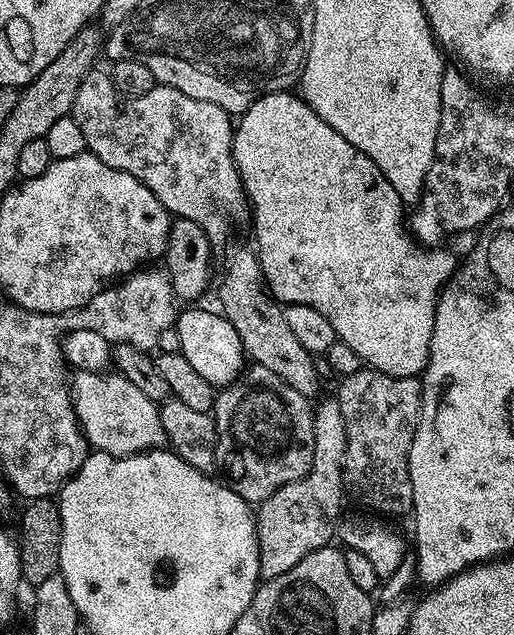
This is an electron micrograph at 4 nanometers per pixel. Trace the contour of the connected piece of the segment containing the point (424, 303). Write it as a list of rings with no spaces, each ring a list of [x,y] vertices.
[[[286,91],[284,93],[269,93],[256,107],[246,109],[240,114],[239,120],[236,122],[233,131],[233,158],[237,164],[237,170],[241,176],[241,182],[245,188],[245,195],[248,204],[251,206],[251,221],[253,217],[253,229],[257,232],[257,245],[255,244],[255,252],[259,260],[261,260],[261,270],[265,276],[265,283],[270,293],[278,302],[285,305],[306,305],[307,307],[315,307],[315,311],[320,311],[327,319],[327,323],[331,323],[331,327],[335,327],[339,340],[347,343],[347,347],[351,347],[351,351],[355,351],[355,355],[359,355],[362,362],[370,369],[378,369],[380,373],[386,373],[392,377],[417,377],[425,372],[427,363],[429,362],[429,352],[431,351],[431,335],[435,331],[435,311],[437,310],[437,299],[441,295],[442,289],[445,288],[447,282],[456,274],[459,268],[458,258],[449,257],[448,248],[445,247],[422,247],[413,240],[407,228],[407,209],[402,205],[399,195],[395,191],[395,187],[391,187],[391,183],[387,183],[387,175],[383,175],[383,171],[379,171],[379,167],[375,167],[375,163],[367,155],[363,155],[363,151],[359,151],[355,147],[351,147],[351,143],[347,143],[347,139],[343,139],[343,135],[339,135],[339,131],[335,131],[327,124],[319,114],[314,111],[296,92]]]

